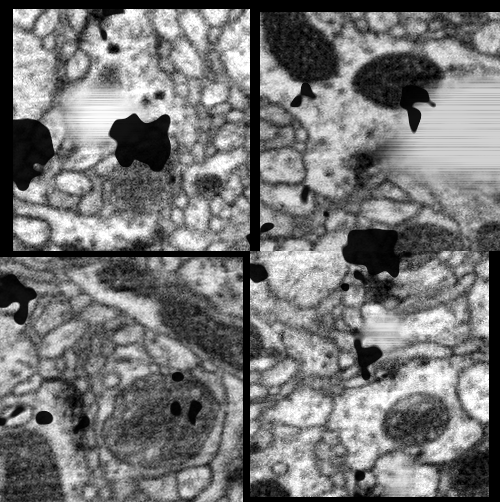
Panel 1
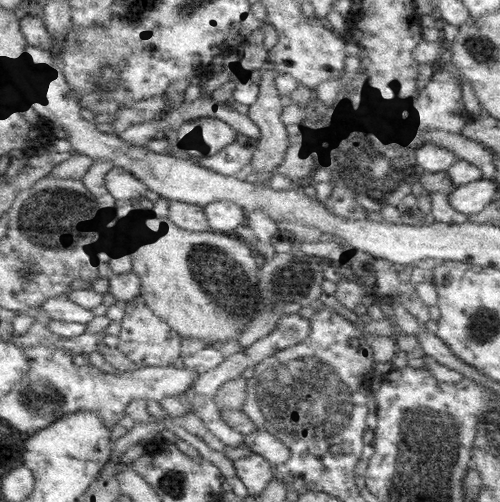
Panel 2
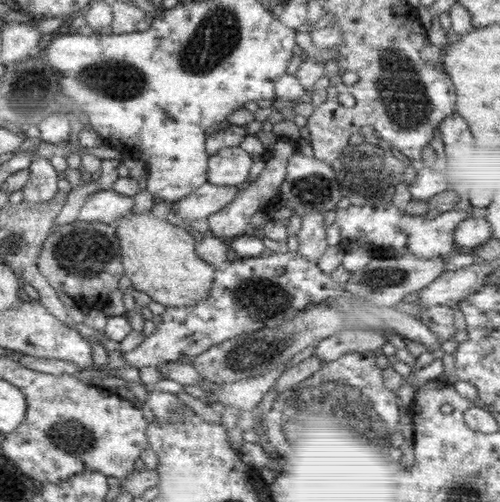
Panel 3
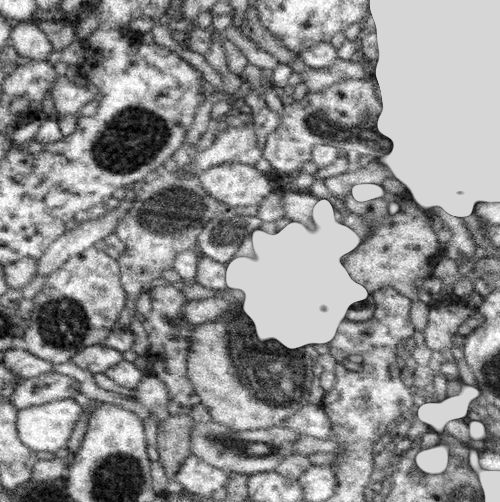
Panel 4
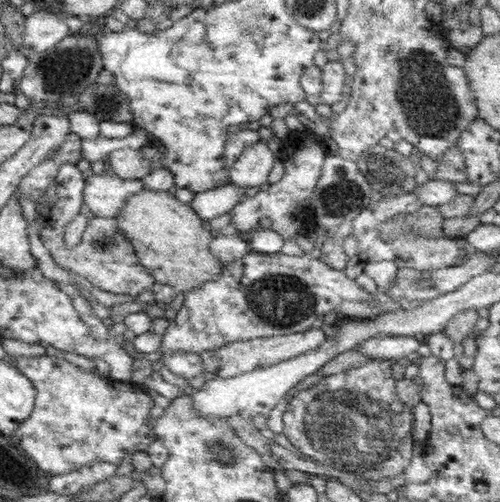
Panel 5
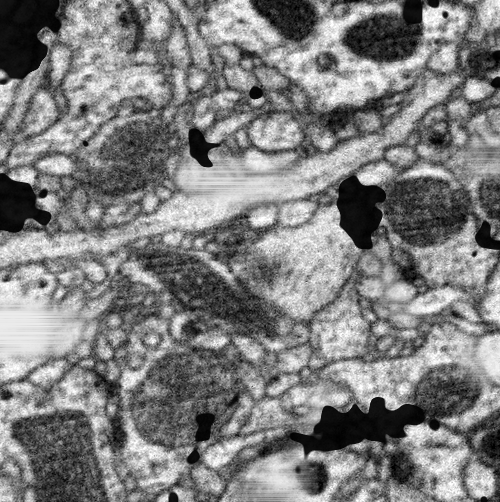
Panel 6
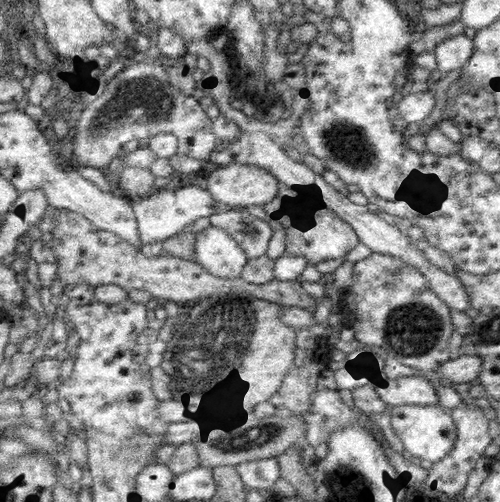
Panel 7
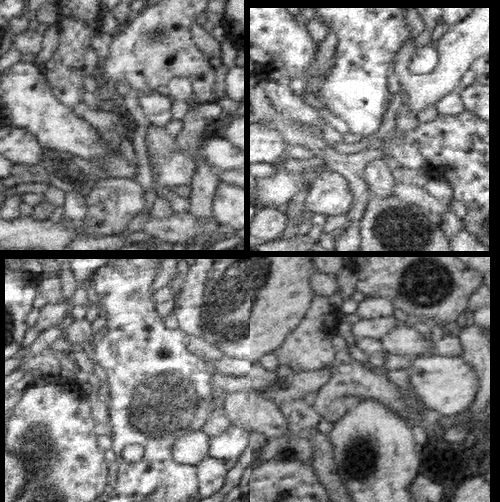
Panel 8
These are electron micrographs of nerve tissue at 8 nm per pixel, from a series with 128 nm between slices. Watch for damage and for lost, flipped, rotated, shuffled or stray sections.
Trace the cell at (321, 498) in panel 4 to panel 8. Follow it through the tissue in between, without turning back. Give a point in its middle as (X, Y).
(193, 449)

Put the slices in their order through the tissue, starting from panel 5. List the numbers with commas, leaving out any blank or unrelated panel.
5, 3, 1, 6, 2, 8, 7, 4

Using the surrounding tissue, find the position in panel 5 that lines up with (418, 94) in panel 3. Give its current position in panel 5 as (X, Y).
(447, 99)

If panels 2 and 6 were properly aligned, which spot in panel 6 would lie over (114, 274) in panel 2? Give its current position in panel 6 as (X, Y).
(370, 269)

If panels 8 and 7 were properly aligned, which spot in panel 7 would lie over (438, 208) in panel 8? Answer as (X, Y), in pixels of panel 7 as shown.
(430, 254)

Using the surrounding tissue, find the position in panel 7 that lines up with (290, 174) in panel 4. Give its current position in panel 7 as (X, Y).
(190, 168)

